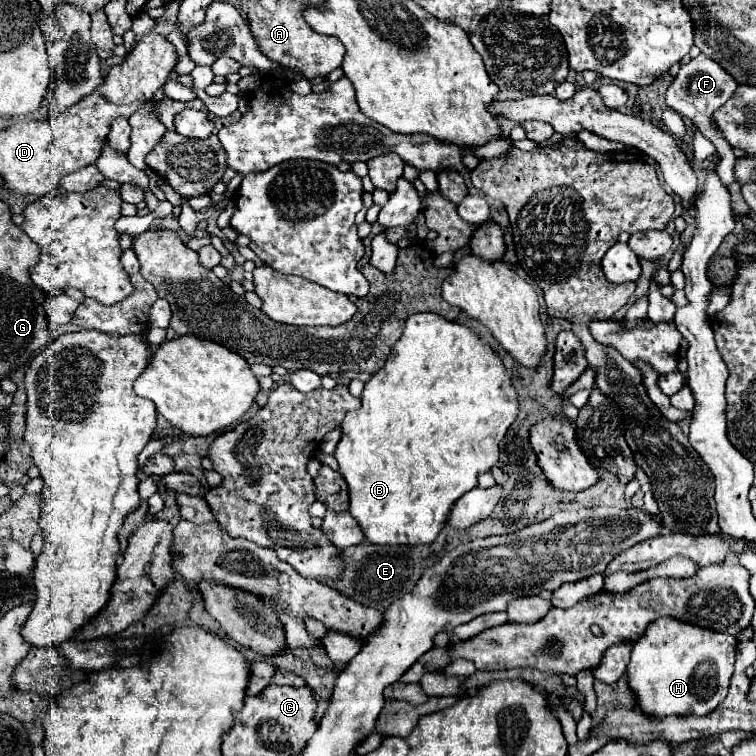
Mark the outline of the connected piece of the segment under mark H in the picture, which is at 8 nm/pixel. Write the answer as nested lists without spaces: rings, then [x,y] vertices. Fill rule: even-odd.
[[[660,617],[634,643],[628,663],[628,681],[638,705],[648,715],[704,715],[726,697],[734,673],[736,637],[688,625],[674,617]]]

